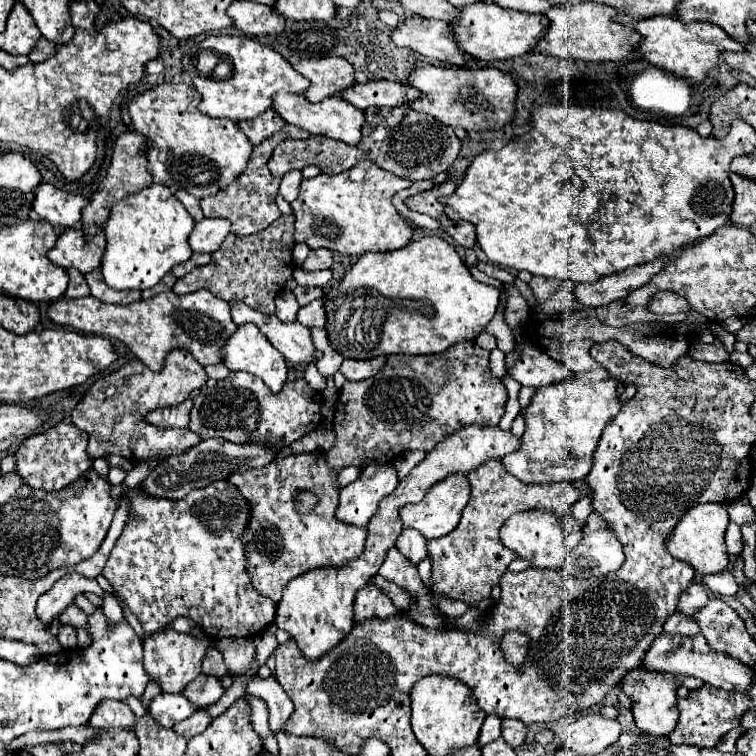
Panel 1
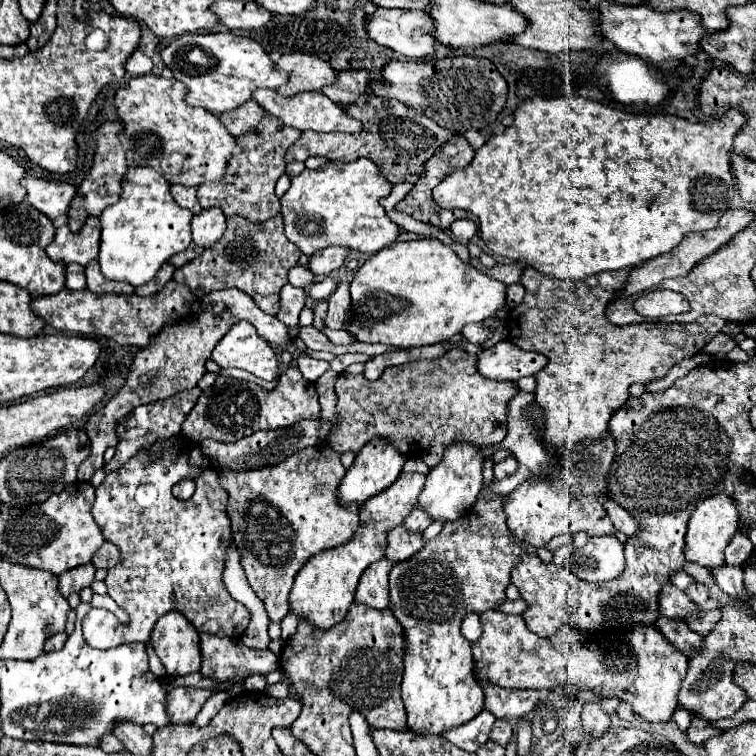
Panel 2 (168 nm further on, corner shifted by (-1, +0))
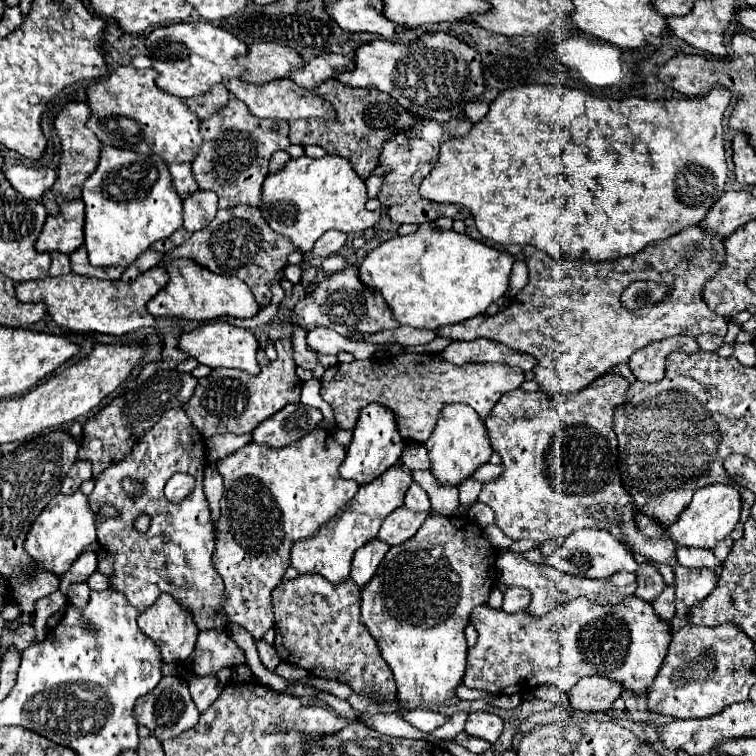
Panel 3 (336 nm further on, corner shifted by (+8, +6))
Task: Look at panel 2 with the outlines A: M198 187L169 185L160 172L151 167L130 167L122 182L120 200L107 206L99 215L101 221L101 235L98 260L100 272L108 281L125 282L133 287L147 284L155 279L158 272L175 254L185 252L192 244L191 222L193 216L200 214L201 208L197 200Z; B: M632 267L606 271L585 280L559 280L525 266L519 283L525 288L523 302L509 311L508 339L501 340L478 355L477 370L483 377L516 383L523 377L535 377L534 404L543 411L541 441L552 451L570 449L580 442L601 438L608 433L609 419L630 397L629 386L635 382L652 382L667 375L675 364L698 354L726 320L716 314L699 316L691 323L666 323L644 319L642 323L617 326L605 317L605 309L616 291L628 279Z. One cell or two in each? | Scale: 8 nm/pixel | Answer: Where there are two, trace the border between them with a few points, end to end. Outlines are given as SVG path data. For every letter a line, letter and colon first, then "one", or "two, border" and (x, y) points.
A: two, border (170, 185), (172, 197), (182, 207), (185, 207), (194, 214)
B: two, border (507, 339), (523, 349), (539, 351), (546, 358), (546, 366), (534, 376)

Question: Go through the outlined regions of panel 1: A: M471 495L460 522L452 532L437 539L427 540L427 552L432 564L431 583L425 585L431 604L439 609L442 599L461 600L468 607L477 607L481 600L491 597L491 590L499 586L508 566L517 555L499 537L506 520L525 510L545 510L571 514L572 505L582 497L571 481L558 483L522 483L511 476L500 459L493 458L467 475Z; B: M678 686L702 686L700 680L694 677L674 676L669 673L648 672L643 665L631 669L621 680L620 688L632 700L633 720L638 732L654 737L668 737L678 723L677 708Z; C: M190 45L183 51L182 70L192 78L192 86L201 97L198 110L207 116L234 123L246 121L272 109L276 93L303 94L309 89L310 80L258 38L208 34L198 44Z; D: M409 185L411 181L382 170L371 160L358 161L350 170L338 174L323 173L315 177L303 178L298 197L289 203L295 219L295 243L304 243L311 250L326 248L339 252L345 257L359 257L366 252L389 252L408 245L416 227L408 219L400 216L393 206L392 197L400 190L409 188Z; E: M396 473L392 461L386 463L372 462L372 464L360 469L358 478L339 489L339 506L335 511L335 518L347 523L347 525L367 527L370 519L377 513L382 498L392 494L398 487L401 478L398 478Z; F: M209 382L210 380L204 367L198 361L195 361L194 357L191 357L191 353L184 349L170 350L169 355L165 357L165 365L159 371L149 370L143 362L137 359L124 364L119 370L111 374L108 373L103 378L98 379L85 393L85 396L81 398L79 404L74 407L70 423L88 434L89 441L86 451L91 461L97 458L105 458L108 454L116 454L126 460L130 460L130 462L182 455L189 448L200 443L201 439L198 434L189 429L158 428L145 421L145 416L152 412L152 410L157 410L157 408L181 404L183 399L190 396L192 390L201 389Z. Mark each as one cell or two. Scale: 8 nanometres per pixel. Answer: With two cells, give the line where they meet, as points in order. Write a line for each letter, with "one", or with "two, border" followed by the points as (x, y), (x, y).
A: one
B: one
C: one
D: one
E: one
F: one

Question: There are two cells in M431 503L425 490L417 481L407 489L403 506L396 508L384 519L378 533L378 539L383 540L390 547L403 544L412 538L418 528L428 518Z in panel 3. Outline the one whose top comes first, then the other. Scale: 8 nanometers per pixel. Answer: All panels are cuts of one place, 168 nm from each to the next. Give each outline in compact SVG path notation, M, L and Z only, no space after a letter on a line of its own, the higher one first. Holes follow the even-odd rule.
M412 481L412 485L407 489L403 506L413 512L429 512L431 509L429 497L417 481Z
M400 506L384 519L377 537L390 547L403 544L416 534L428 515L429 512L413 512L405 506Z

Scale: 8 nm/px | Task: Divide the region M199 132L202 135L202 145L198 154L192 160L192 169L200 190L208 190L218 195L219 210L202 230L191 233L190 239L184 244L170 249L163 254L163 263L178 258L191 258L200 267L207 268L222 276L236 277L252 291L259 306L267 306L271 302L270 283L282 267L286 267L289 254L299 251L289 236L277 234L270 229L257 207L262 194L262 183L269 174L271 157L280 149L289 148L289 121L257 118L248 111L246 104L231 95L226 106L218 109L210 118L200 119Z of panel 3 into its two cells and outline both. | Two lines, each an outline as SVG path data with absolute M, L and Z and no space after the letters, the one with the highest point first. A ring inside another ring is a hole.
M231 95L226 106L210 118L200 119L202 145L192 160L192 169L200 190L218 195L219 209L238 205L257 206L262 183L269 174L271 157L280 149L289 148L289 121L257 118L246 104Z
M238 205L217 210L217 214L202 230L191 233L184 244L163 254L163 263L178 258L191 258L200 267L222 276L236 277L252 291L259 306L271 302L270 283L282 267L286 267L289 254L299 251L289 236L270 229L257 206Z

